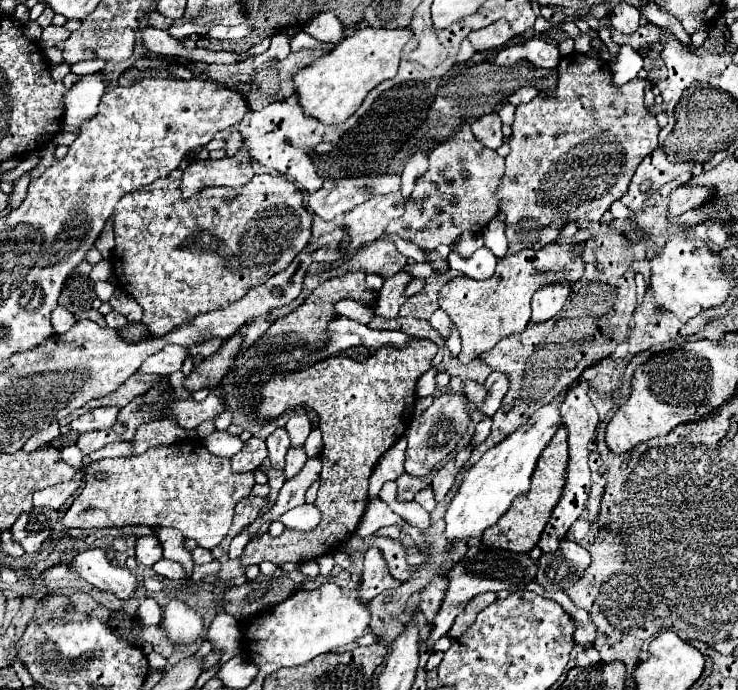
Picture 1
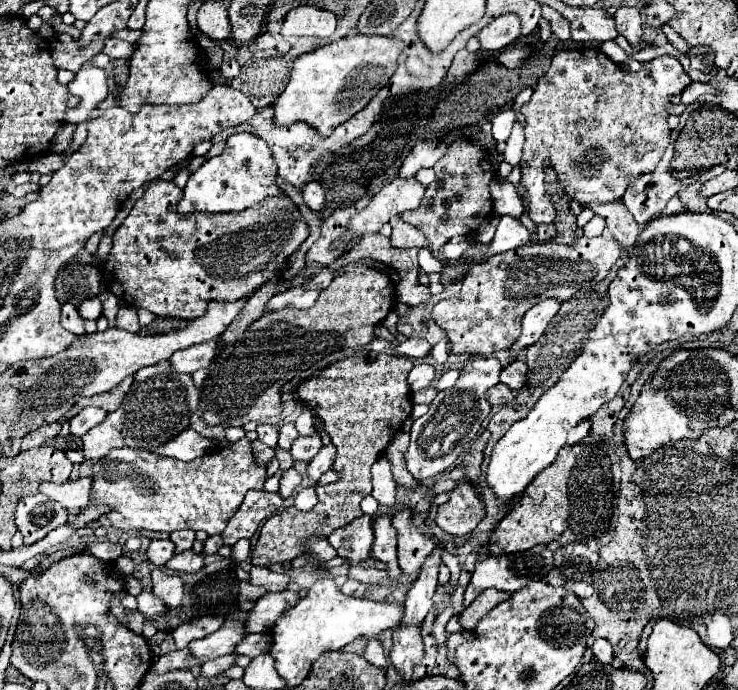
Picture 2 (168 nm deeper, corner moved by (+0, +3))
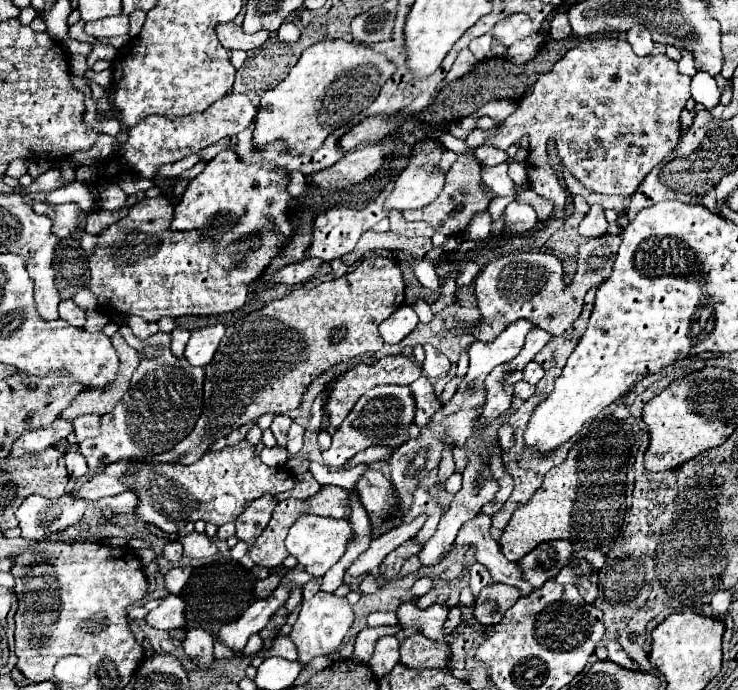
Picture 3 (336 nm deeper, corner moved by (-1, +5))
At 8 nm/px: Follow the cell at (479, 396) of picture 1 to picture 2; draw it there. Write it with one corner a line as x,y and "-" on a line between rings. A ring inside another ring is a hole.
497,384
497,386
491,386
489,388
489,394
485,394
489,398
489,404
491,406
501,406
501,404
507,404
515,398
515,392
511,388
507,388
505,384

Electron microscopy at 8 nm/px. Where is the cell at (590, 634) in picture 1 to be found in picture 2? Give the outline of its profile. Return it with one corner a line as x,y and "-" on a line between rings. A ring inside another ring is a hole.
597,638
593,644
591,644
591,650
595,654
595,658
603,664
609,664
613,660
613,648
611,644
605,640
605,638

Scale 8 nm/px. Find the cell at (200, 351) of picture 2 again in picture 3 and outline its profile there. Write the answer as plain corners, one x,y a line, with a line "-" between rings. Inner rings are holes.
222,324
202,328
202,330
194,330
188,344
186,344
186,352
184,352
186,360
192,366
206,366
212,360
216,348
224,336
224,330
226,328

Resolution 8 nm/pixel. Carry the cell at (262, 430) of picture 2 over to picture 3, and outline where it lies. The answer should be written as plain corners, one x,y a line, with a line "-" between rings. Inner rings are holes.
278,414
278,416
274,418
272,426
270,426
270,430
274,432
276,442
278,442
280,446
286,446
286,438
288,438
288,428
290,428
290,424
292,424
292,418
290,418
288,414

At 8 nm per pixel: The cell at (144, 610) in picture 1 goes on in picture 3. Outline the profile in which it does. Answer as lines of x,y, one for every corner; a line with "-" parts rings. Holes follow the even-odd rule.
182,566
182,568
172,568
168,574
166,574
166,586
172,594
180,594
180,590
184,588
186,580
190,578
190,572
192,568
190,566

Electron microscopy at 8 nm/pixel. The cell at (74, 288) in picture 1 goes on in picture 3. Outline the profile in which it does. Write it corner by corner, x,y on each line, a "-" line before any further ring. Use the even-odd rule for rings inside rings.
78,234
66,236
58,242
58,248
54,250
54,272
62,300
72,298
78,290
88,286
88,254
82,250

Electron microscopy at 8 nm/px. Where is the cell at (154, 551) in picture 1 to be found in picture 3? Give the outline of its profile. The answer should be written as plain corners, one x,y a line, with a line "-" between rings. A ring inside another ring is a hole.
178,540
168,542
168,544
166,544
166,548
162,550
162,556
164,556
166,560
170,560
170,562
180,560
180,558
182,558
182,544
180,544

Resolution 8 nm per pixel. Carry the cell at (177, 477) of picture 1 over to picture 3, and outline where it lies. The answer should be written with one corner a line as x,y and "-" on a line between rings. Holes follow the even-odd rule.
246,440
236,446
226,446
218,452
208,452
196,464
134,464
124,480
134,486
140,504
136,516
144,522
158,526
164,532
178,532
186,522
214,522
222,526
236,520
246,506
264,496
280,494
296,486
296,476
288,468
272,468
254,456
254,446

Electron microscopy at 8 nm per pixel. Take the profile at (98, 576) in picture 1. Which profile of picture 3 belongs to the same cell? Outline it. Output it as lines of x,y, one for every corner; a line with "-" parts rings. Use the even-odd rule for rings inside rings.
168,596
160,602
158,608
150,610
146,622
158,630
174,630
174,628
184,628
186,626
186,616
184,616
184,602
180,596

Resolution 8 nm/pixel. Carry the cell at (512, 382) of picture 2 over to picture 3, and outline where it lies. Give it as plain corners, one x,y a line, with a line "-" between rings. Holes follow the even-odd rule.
530,362
526,368
524,368
524,380
530,382
530,384
538,384
544,376
544,368
536,362

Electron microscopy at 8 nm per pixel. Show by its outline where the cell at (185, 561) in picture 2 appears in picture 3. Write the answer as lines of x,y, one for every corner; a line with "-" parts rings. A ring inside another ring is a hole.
190,532
190,534
182,536
180,542
184,546
184,556
188,556
188,558
206,558
206,556
214,556
218,552
214,540
200,532

